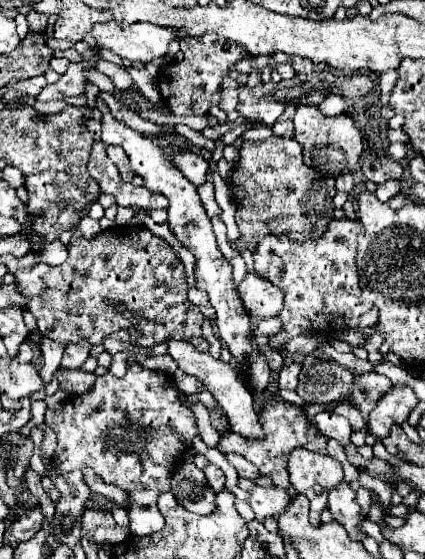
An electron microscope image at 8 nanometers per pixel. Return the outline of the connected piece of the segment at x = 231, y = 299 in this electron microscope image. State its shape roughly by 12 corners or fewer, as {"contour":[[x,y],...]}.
{"contour":[[101,96],[101,142],[123,146],[145,186],[169,200],[169,226],[195,256],[195,286],[243,384],[269,384],[265,356],[195,186]]}

